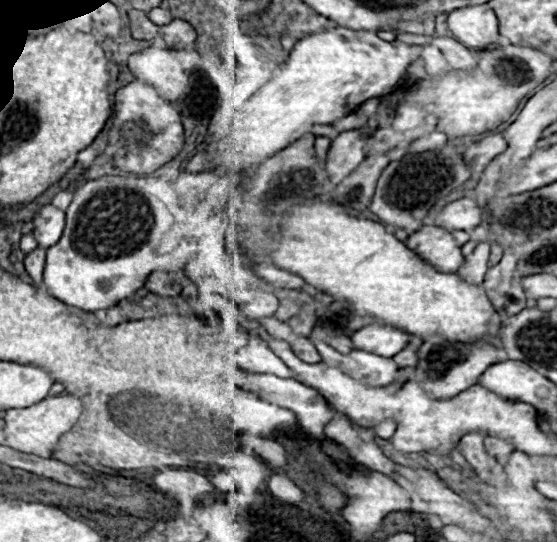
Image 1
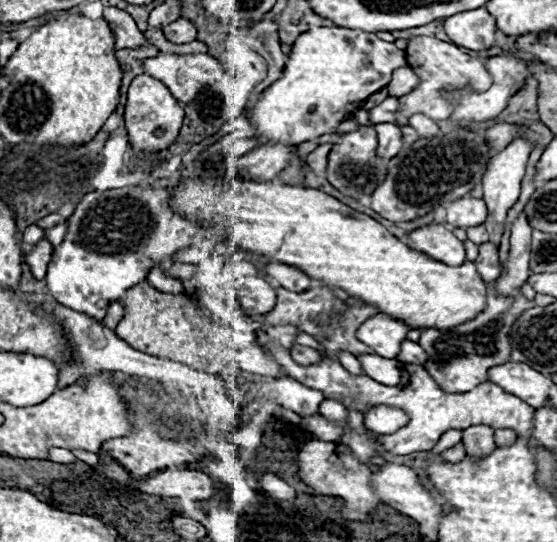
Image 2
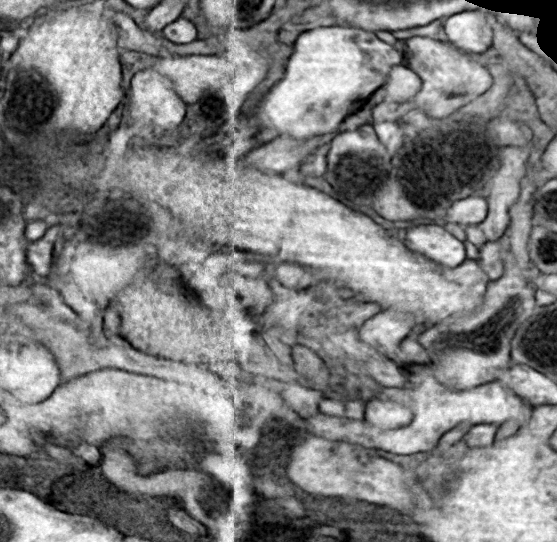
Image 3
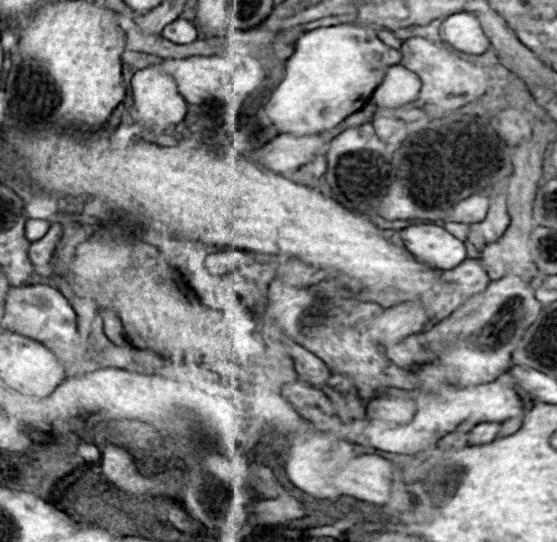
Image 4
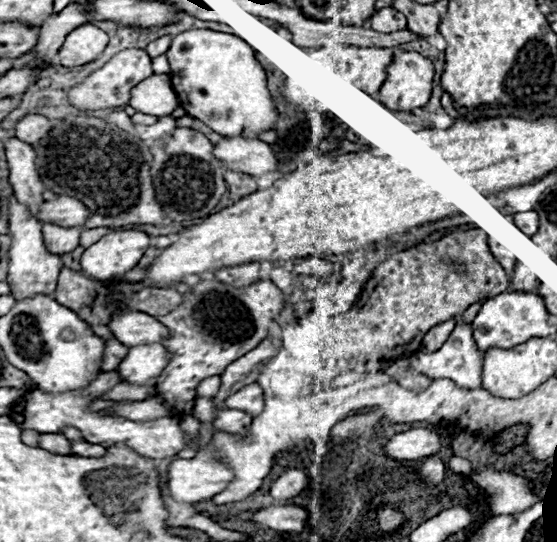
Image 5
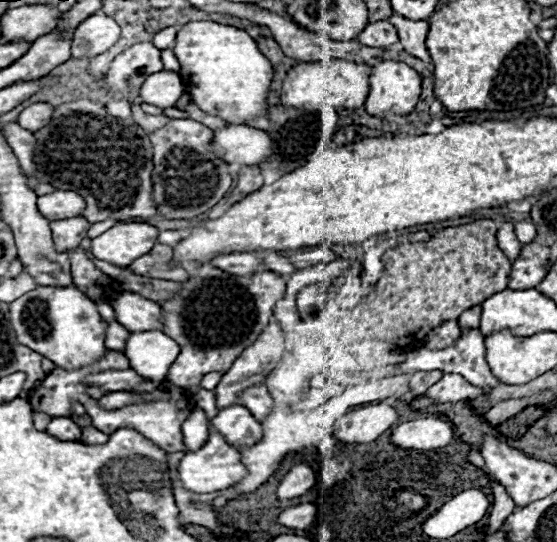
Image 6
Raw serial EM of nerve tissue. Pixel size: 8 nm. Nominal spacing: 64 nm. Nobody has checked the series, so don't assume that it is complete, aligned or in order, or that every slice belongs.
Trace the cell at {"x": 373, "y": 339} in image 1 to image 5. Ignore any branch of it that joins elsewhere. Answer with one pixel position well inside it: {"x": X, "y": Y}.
{"x": 136, "y": 330}

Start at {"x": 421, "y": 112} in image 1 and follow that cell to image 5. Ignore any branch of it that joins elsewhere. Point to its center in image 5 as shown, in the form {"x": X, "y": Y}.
{"x": 105, "y": 89}

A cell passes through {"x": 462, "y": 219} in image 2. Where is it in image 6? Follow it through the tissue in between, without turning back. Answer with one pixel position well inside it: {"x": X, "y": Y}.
{"x": 62, "y": 204}

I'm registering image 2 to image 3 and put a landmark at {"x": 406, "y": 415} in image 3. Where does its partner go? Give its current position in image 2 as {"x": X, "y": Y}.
{"x": 406, "y": 415}

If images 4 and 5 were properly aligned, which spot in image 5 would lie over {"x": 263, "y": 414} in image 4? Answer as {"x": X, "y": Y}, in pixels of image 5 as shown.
{"x": 288, "y": 419}

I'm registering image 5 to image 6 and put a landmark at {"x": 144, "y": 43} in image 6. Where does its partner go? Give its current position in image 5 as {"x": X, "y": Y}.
{"x": 136, "y": 52}

